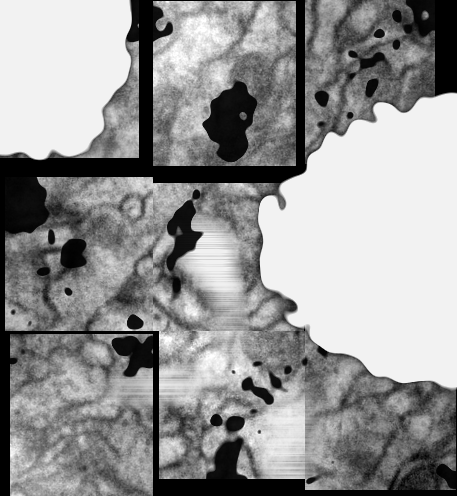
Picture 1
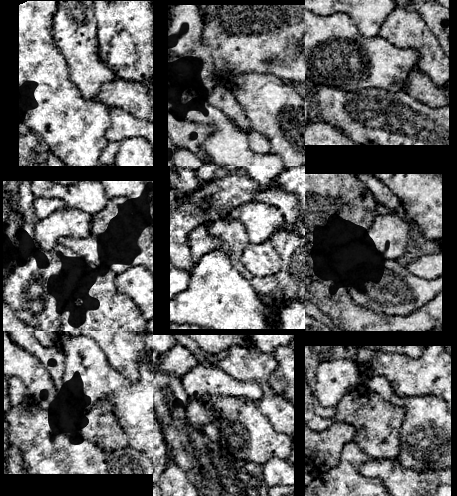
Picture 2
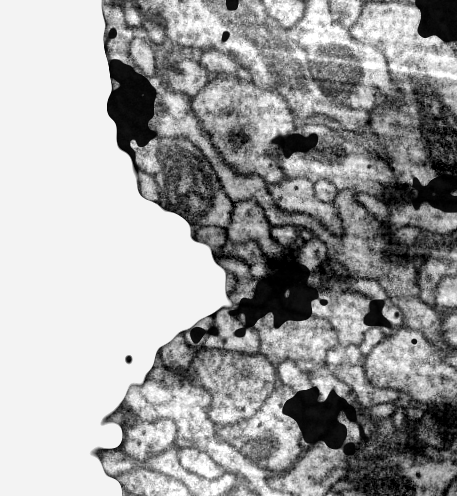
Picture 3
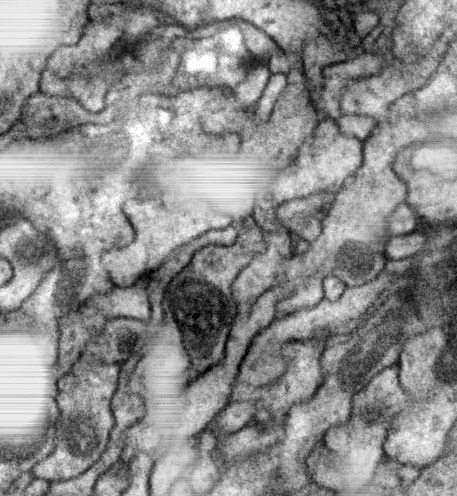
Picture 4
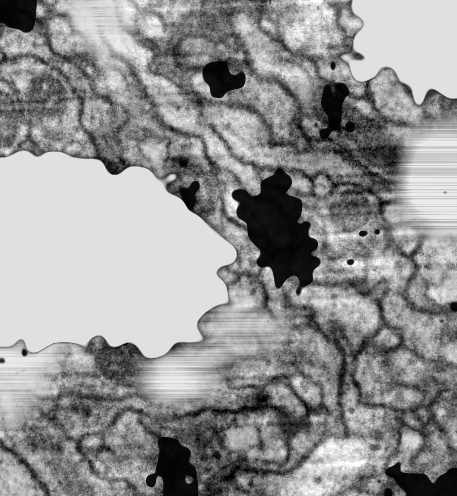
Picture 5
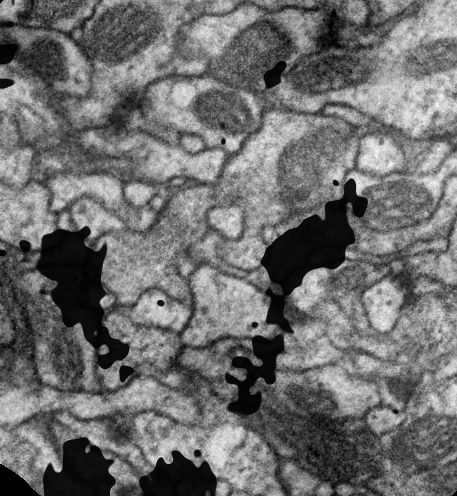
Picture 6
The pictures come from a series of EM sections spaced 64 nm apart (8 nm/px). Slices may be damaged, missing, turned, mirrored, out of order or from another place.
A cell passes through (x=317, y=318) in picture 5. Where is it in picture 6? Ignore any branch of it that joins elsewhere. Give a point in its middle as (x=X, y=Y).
(x=92, y=220)

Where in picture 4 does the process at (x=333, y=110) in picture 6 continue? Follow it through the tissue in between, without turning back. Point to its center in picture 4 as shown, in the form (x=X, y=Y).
(x=248, y=440)

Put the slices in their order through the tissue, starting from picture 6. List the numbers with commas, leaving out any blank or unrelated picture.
6, 2, 3, 1, 4, 5

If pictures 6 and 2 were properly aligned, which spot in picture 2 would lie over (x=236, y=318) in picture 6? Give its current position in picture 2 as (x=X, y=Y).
(x=222, y=313)

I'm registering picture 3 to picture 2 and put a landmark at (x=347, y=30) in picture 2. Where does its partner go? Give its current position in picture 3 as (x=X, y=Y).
(x=365, y=57)

